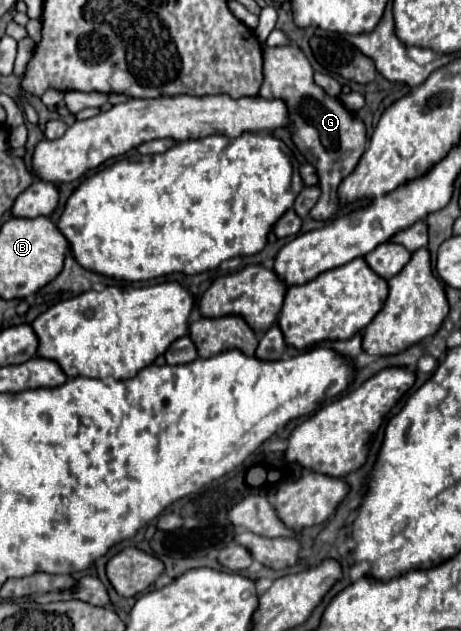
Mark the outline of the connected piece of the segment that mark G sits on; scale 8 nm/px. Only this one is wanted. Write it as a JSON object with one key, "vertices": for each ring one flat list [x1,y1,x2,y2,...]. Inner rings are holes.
{"vertices":[[263,45,265,61,265,81,259,89,263,99,281,99,289,113,289,131,297,151,315,167,319,175,321,197,311,209,311,217,317,221,329,219,337,207,337,187,339,183,357,167,367,141,367,131,359,115,347,109,339,99,327,95,323,87,313,81,313,67,297,45,267,47]]}

